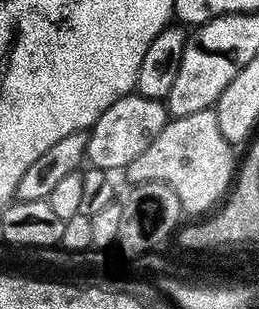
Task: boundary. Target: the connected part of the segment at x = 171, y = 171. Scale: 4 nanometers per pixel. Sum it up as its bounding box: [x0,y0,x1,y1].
[125,108,237,214]

